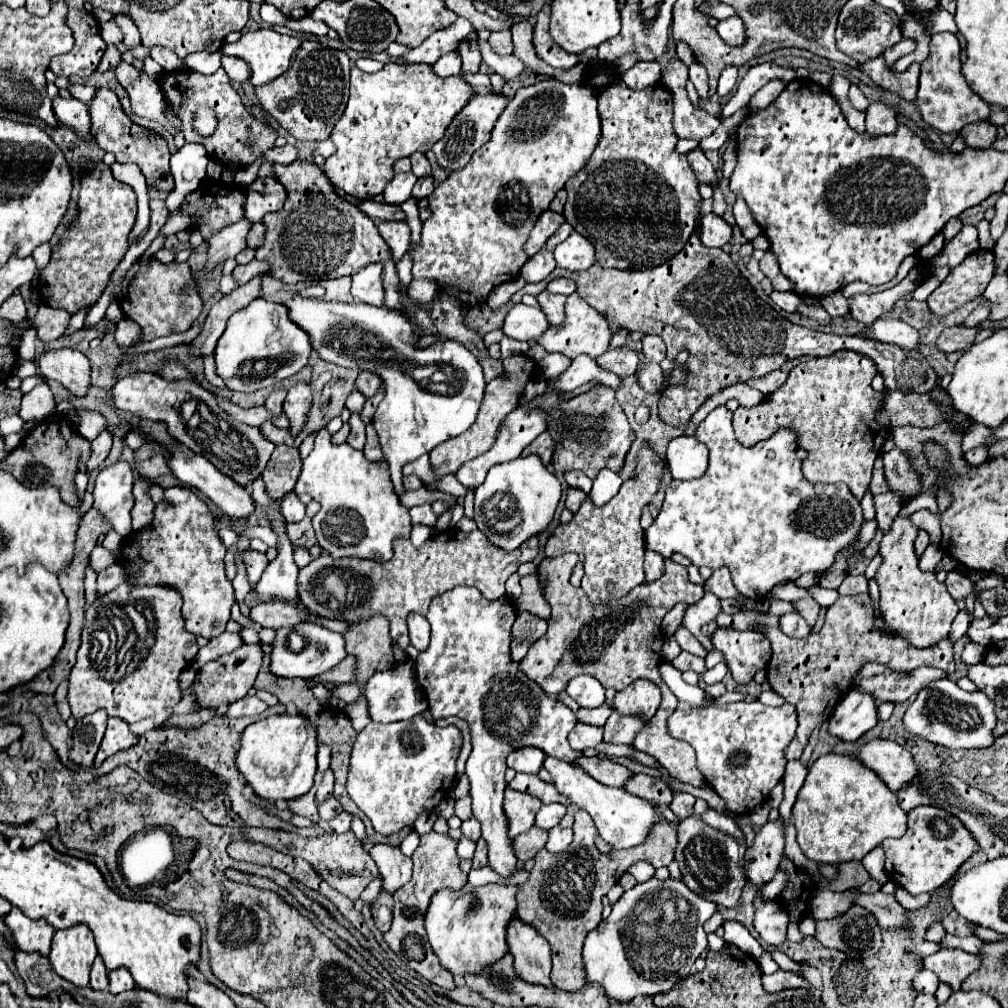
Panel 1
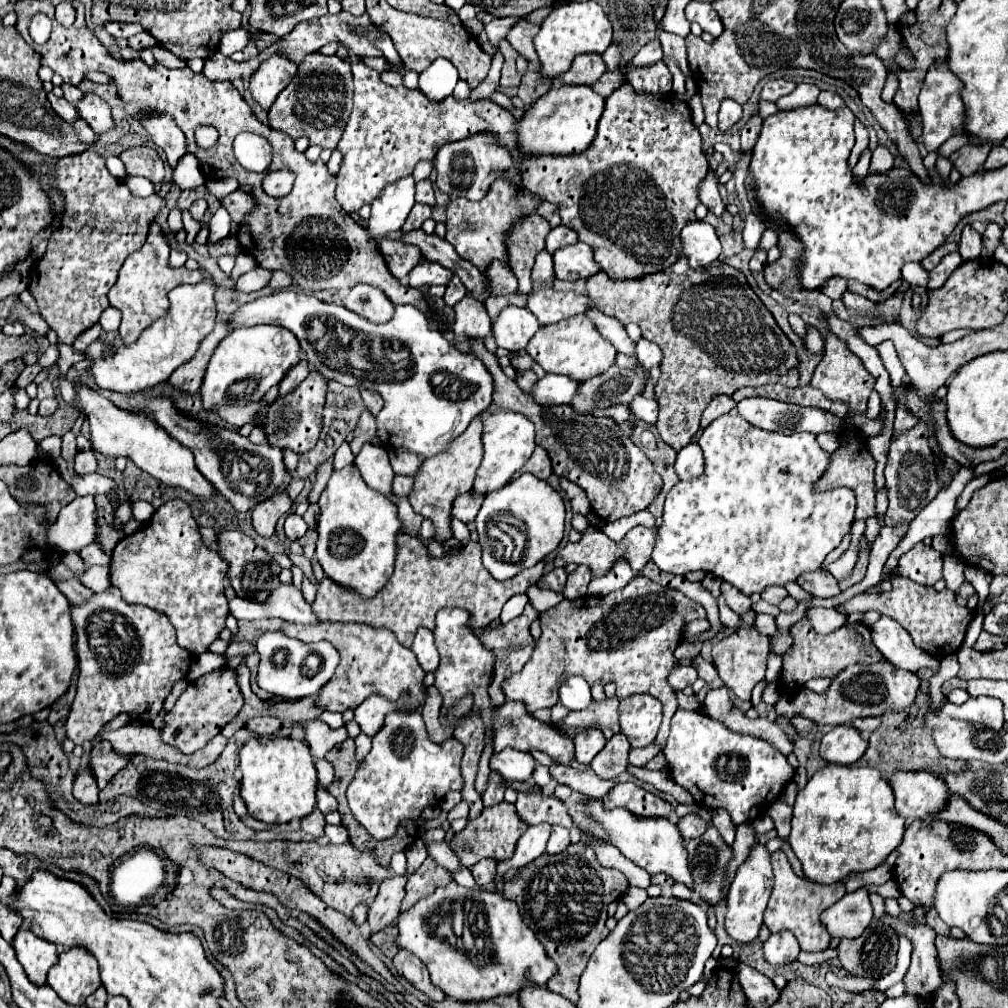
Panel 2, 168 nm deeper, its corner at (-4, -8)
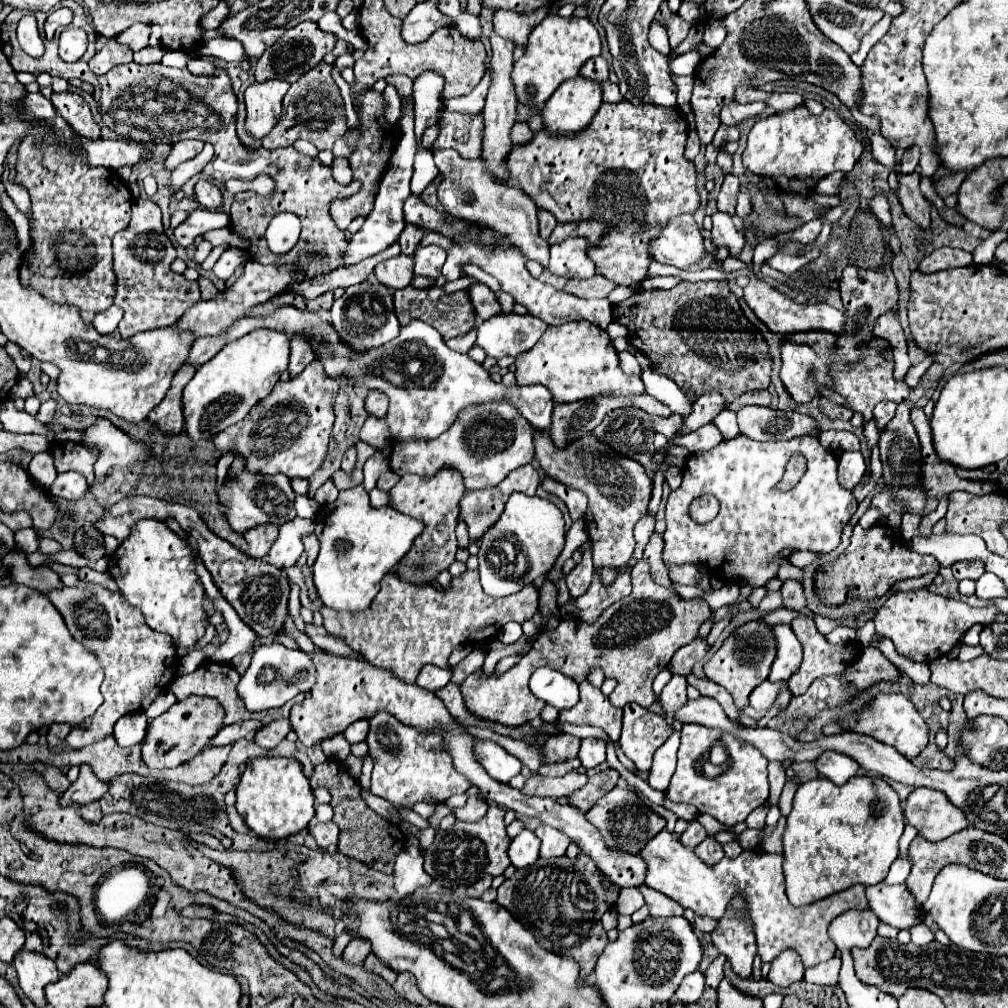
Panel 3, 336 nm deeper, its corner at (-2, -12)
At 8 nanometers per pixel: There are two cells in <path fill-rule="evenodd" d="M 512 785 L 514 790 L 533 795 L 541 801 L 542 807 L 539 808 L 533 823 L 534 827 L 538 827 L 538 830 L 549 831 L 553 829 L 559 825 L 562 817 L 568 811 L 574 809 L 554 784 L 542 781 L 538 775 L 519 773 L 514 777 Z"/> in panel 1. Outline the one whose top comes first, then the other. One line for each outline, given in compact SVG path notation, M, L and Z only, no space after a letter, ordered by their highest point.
M519 773L514 777L512 785L514 790L537 797L541 804L559 803L564 805L568 811L573 811L574 809L572 804L559 793L554 784L542 781L538 775Z
M559 803L542 804L533 825L538 827L538 830L549 831L559 825L566 813L568 813L568 809Z

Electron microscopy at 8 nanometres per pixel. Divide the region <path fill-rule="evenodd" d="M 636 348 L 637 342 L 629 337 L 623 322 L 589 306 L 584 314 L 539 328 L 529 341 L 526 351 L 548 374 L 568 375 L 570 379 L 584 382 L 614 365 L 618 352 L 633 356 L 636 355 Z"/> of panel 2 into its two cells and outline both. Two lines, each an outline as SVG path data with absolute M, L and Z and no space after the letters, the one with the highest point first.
M591 306L587 307L584 315L588 316L590 321L594 323L599 334L615 346L617 352L629 356L636 355L637 342L629 337L628 331L623 322L616 319L616 317L606 315L606 313L602 313Z
M584 314L542 326L529 341L526 351L548 374L568 375L578 382L587 381L607 371L615 364L615 355L618 353L615 346L599 334L594 323Z

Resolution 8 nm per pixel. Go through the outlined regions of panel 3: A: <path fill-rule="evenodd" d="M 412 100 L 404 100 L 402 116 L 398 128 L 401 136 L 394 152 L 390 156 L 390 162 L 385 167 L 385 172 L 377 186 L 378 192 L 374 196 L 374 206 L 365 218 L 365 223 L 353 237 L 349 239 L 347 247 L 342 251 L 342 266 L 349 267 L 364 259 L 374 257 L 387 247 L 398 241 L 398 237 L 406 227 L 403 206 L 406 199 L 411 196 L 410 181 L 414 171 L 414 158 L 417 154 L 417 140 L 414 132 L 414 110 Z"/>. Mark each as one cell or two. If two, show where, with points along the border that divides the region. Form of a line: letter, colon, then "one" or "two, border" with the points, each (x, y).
A: one

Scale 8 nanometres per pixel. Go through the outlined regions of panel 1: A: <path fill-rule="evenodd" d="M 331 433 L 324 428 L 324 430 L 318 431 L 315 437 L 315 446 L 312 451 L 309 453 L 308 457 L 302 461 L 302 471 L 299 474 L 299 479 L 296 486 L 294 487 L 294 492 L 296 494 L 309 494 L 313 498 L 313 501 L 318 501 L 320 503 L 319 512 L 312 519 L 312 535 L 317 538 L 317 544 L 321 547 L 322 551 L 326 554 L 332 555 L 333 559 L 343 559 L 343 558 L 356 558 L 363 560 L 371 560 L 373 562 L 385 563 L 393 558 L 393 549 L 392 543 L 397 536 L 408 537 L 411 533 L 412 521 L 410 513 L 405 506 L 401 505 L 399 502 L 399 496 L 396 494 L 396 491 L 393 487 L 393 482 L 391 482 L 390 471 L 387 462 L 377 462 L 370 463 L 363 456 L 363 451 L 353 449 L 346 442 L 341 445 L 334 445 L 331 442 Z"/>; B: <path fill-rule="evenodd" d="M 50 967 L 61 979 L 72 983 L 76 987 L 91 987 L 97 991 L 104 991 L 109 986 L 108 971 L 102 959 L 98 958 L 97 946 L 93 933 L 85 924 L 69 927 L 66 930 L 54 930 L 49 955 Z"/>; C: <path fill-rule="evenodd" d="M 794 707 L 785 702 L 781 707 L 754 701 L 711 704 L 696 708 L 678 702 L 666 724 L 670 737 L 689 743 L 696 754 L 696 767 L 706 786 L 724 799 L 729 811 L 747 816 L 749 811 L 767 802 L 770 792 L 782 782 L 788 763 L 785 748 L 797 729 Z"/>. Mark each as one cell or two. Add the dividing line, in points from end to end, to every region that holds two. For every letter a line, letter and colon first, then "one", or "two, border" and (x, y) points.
A: one
B: two, border (97, 958), (90, 966), (88, 985)
C: one

